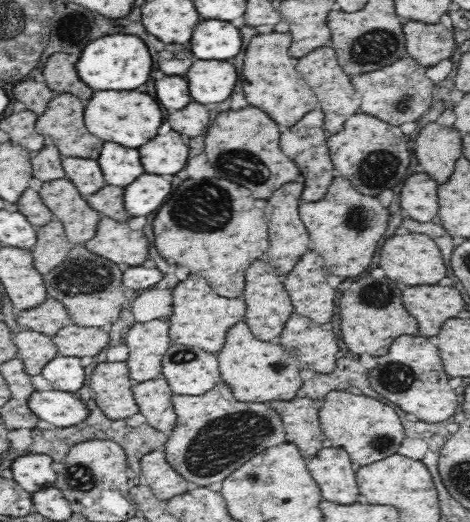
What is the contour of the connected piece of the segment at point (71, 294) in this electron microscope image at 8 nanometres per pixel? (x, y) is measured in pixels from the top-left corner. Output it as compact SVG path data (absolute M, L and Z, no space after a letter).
M74 245L65 261L42 274L46 297L60 301L69 314L70 323L79 327L100 328L113 324L127 303L123 294L126 287L122 282L122 270L123 266L91 253L83 245Z

